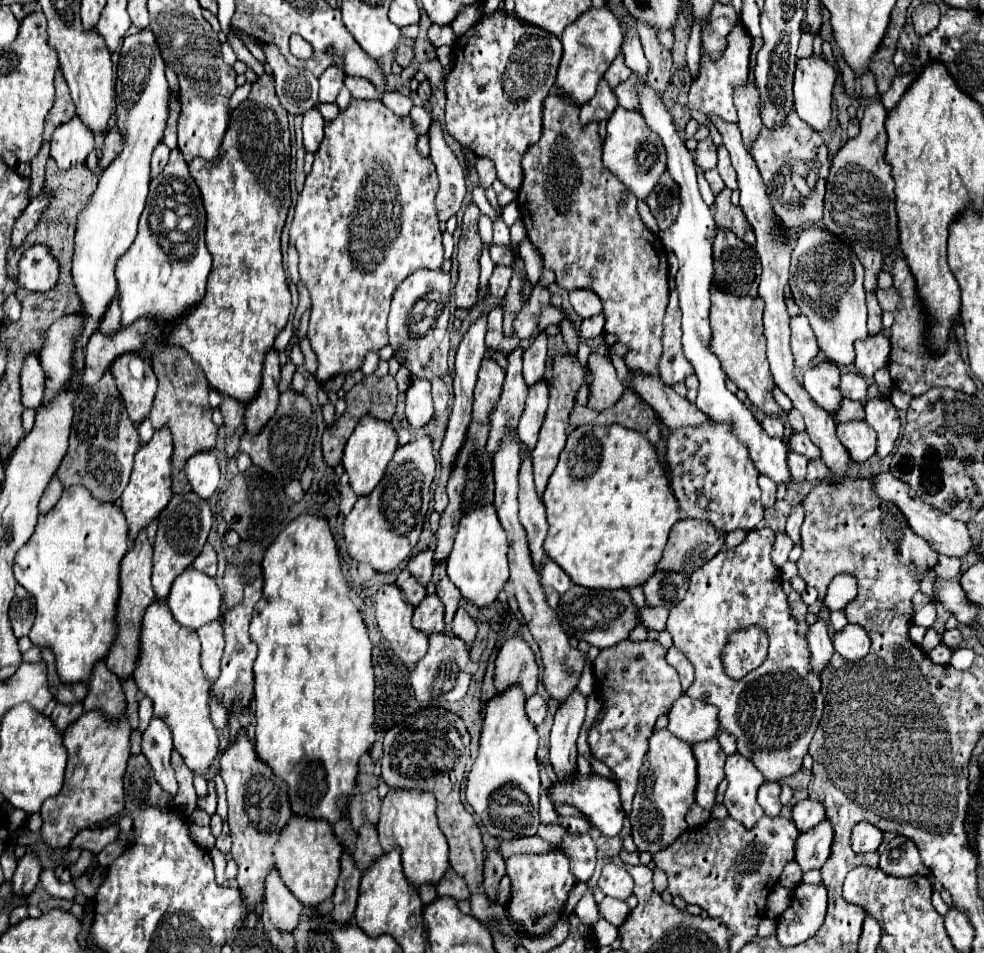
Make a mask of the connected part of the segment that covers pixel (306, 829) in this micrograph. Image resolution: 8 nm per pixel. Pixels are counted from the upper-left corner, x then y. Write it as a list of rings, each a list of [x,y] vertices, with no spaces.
[[[292,815],[274,845],[276,869],[280,871],[284,885],[300,899],[302,905],[312,907],[332,897],[340,873],[340,855],[342,845],[338,843],[330,823],[326,819],[308,819],[300,815]]]

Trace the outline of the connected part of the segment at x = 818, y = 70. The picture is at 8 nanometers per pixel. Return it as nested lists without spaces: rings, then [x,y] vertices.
[[[824,57],[798,59],[794,75],[794,101],[798,117],[814,131],[824,131],[830,121],[832,87],[836,81],[834,69]]]

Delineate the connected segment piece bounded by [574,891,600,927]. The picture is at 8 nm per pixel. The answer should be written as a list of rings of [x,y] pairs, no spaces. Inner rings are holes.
[[[586,891],[586,895],[580,899],[580,903],[576,905],[574,913],[576,913],[576,915],[580,917],[580,921],[582,921],[584,925],[588,925],[588,927],[594,927],[594,925],[598,923],[600,915],[598,915],[598,907],[596,907],[594,897],[590,895],[590,891]]]

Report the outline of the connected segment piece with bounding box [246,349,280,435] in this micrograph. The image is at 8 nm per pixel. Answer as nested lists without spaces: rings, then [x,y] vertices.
[[[272,349],[264,357],[264,371],[262,371],[262,385],[256,397],[246,405],[246,431],[252,435],[268,423],[278,407],[278,379],[280,379],[280,363],[278,353]]]

